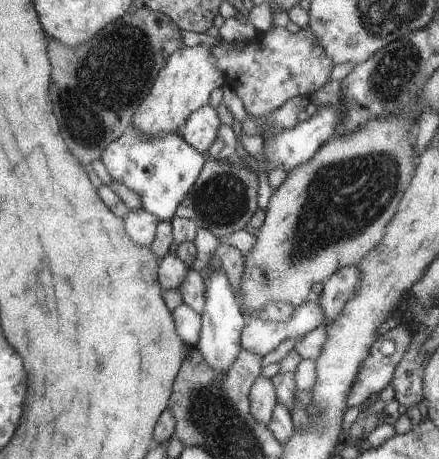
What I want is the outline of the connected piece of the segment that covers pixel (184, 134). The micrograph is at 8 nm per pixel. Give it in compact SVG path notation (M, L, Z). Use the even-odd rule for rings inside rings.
M209 105L201 106L191 112L183 122L180 138L197 152L203 153L215 140L219 124L215 108Z

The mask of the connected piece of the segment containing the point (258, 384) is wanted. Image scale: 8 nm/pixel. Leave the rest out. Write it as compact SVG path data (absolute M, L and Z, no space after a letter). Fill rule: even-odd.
M255 378L249 388L249 412L251 416L261 424L266 426L271 417L271 410L275 406L276 395L273 382L269 378Z

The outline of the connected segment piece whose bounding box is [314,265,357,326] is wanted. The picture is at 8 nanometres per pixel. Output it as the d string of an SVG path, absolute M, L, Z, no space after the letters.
M343 266L324 281L323 290L314 298L323 310L323 324L331 324L341 313L343 304L353 296L357 283L357 267Z

